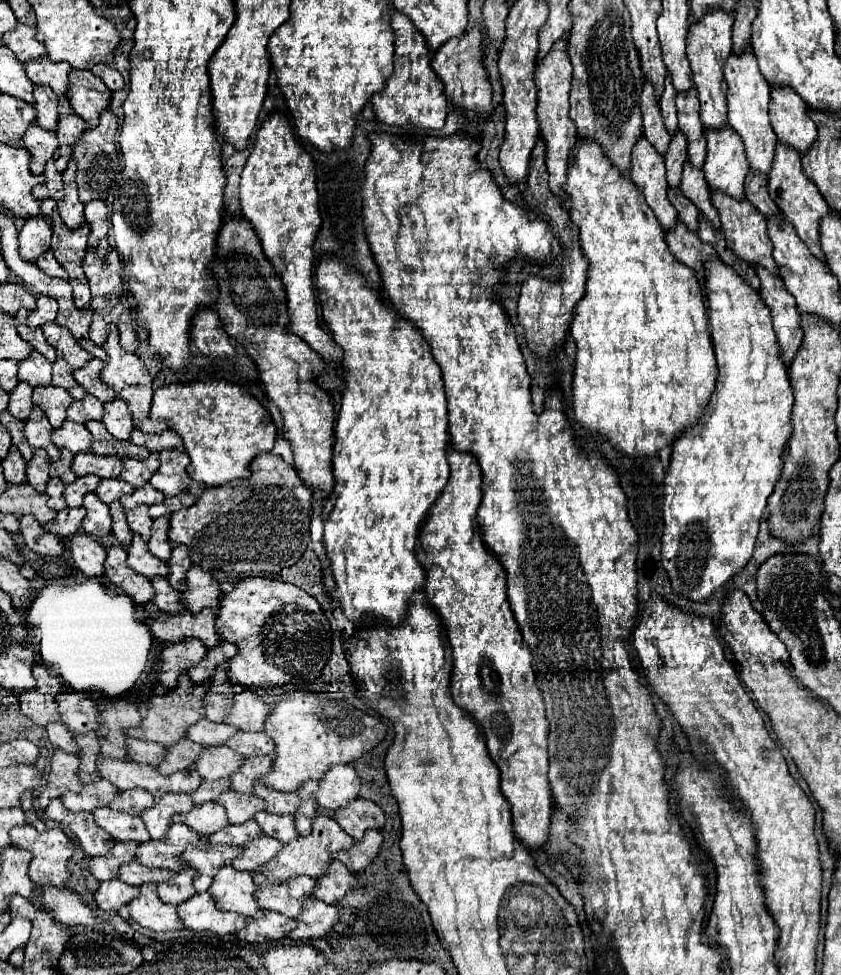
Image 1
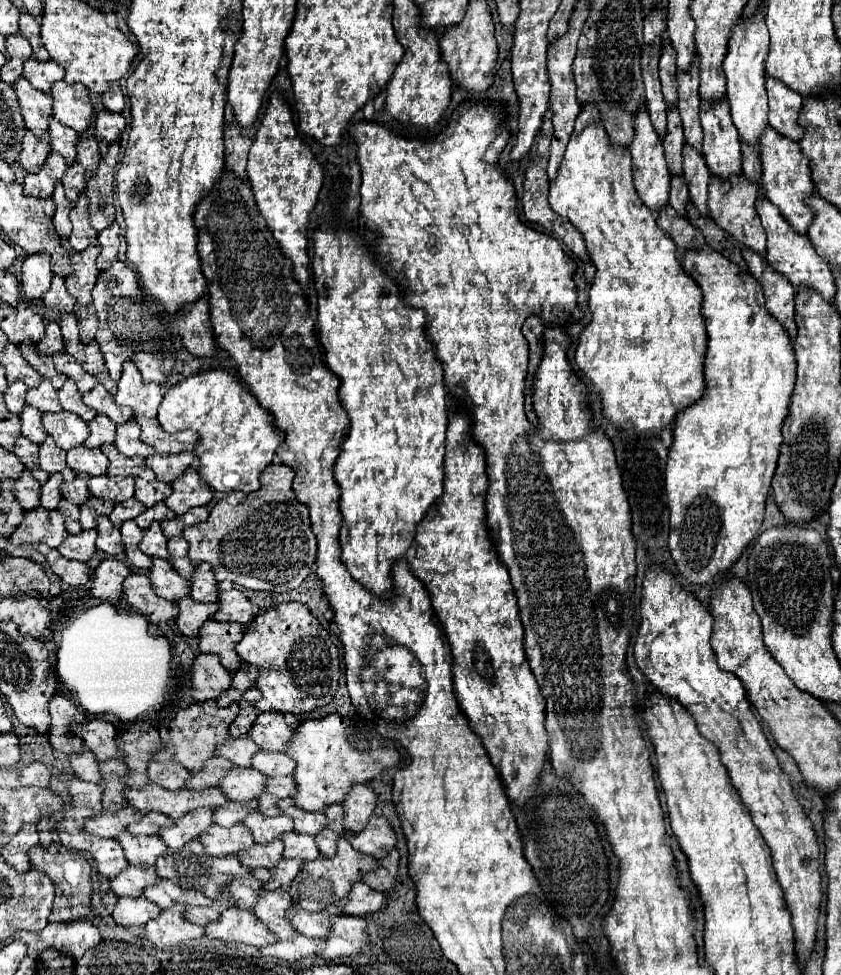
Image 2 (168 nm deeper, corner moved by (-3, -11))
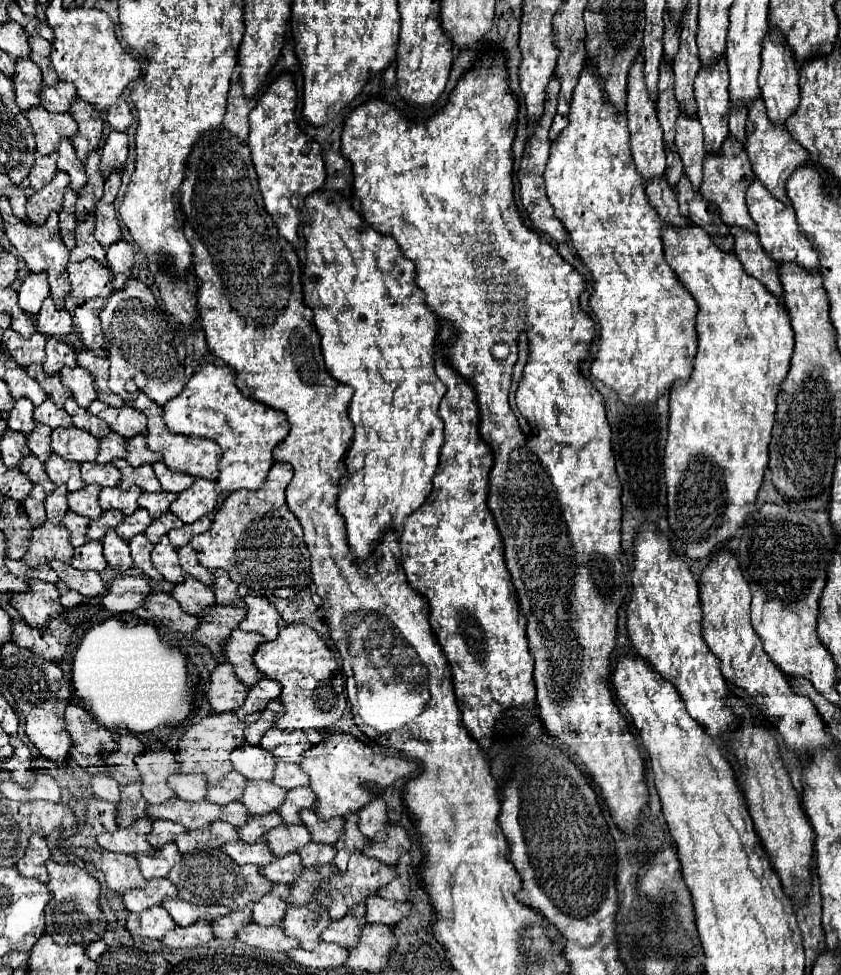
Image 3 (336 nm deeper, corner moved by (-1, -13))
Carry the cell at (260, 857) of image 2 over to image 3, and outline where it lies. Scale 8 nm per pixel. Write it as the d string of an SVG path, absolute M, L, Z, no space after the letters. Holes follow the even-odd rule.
M289 853L289 855L283 855L283 857L277 857L273 859L273 863L261 867L261 875L265 875L269 881L273 883L293 883L297 879L297 871L301 871L303 865L301 865L301 859L297 853Z

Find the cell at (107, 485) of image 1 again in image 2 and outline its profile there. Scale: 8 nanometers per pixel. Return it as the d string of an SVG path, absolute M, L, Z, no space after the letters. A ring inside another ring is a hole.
M133 497L131 501L117 503L115 509L113 509L113 513L109 515L109 519L111 519L111 523L113 523L115 527L121 527L123 521L135 519L135 517L139 517L139 513L143 513L143 511L145 511L145 505L139 503L139 501Z

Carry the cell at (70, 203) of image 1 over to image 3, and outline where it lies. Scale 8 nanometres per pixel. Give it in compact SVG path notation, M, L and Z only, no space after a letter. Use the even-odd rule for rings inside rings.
M87 215L83 221L77 223L77 229L75 229L77 245L71 249L73 263L79 263L87 257L93 257L105 265L105 249L101 247L101 243L97 243L93 229L95 229L95 219L91 215Z

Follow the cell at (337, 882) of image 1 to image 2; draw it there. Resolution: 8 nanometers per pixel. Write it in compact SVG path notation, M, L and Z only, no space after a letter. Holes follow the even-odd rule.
M363 881L355 883L351 893L349 893L349 903L345 907L345 915L359 915L359 917L365 917L369 913L375 913L375 911L381 911L385 909L387 905L387 895L385 893L379 893L379 891L373 891L369 885L365 885Z

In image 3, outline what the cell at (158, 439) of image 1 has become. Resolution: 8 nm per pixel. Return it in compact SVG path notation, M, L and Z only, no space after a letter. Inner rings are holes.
M157 461L153 463L153 469L157 473L157 479L161 483L161 487L165 491L171 491L171 493L181 493L189 487L189 483L193 483L193 477L189 477L189 473L179 473L179 471L173 471L169 469L165 463Z

